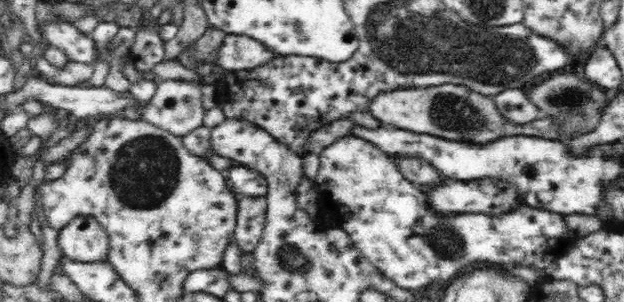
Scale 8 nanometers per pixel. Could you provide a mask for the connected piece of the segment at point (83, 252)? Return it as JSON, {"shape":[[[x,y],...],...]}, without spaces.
{"shape":[[[77,216],[59,230],[57,246],[64,258],[93,264],[107,261],[109,235],[92,216]]]}

